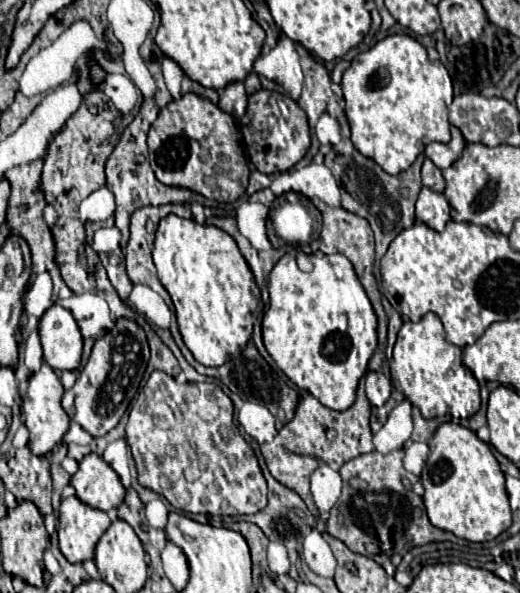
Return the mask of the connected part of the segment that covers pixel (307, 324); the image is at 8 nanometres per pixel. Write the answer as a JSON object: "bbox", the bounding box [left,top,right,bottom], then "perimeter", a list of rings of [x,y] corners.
{"bbox":[262,251,378,411],"perimeter":[[[290,251],[274,265],[268,277],[270,307],[262,319],[264,347],[272,355],[276,365],[300,389],[306,389],[308,393],[312,393],[322,405],[336,411],[344,411],[354,403],[358,381],[364,377],[368,369],[368,361],[378,345],[376,313],[372,309],[372,303],[360,279],[354,273],[352,263],[344,255],[340,253],[324,255],[318,251],[318,253],[312,253],[312,263],[314,263],[314,269],[310,273],[300,271],[296,267],[296,253]]]}

